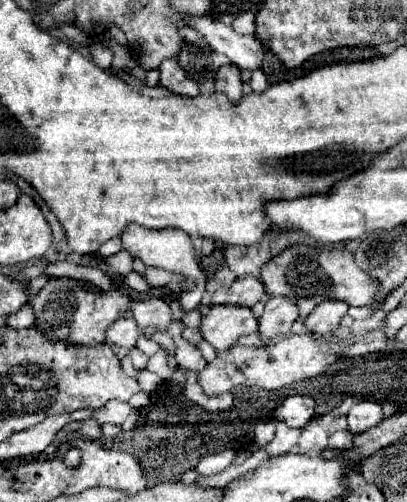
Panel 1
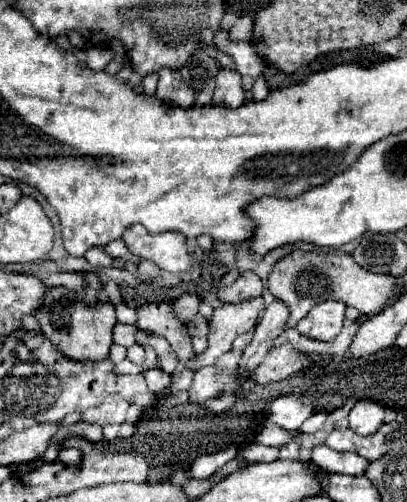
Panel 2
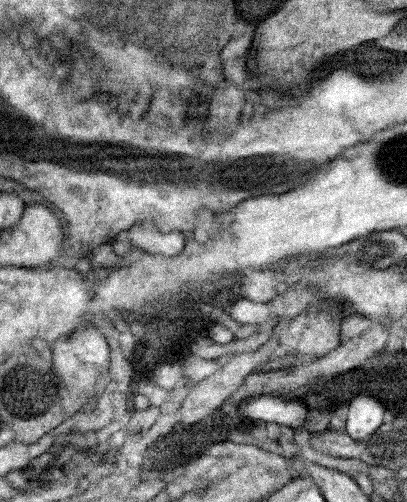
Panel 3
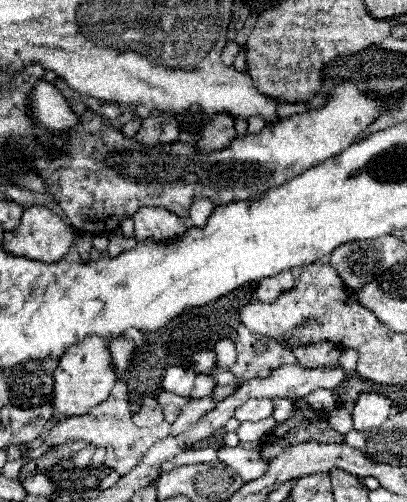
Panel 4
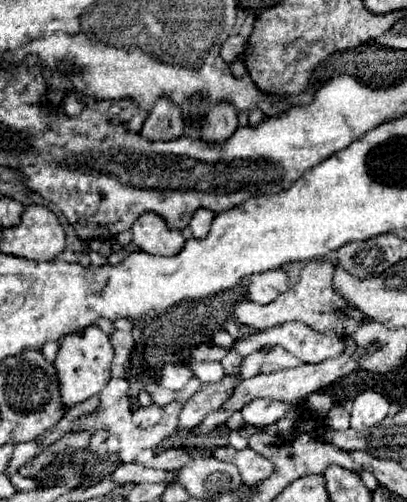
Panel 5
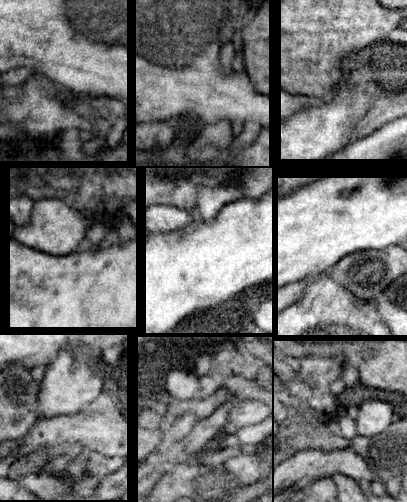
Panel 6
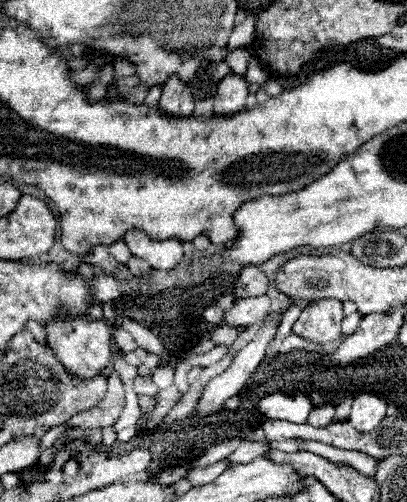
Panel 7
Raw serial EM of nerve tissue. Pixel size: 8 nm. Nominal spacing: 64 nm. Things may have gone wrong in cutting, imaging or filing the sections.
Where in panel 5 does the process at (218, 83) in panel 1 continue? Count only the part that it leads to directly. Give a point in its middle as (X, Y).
(220, 126)

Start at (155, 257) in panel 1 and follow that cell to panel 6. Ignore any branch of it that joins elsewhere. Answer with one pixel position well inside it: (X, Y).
(159, 218)

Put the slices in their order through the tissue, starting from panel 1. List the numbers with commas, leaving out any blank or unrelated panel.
1, 2, 7, 3, 5, 4, 6

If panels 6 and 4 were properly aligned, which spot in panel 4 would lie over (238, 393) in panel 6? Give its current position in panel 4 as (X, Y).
(236, 391)

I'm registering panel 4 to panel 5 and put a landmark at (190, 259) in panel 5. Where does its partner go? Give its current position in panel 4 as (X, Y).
(192, 258)

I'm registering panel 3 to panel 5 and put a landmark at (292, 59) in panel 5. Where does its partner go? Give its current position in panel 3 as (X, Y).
(294, 64)

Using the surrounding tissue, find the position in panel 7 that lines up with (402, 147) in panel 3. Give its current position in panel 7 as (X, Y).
(401, 146)

